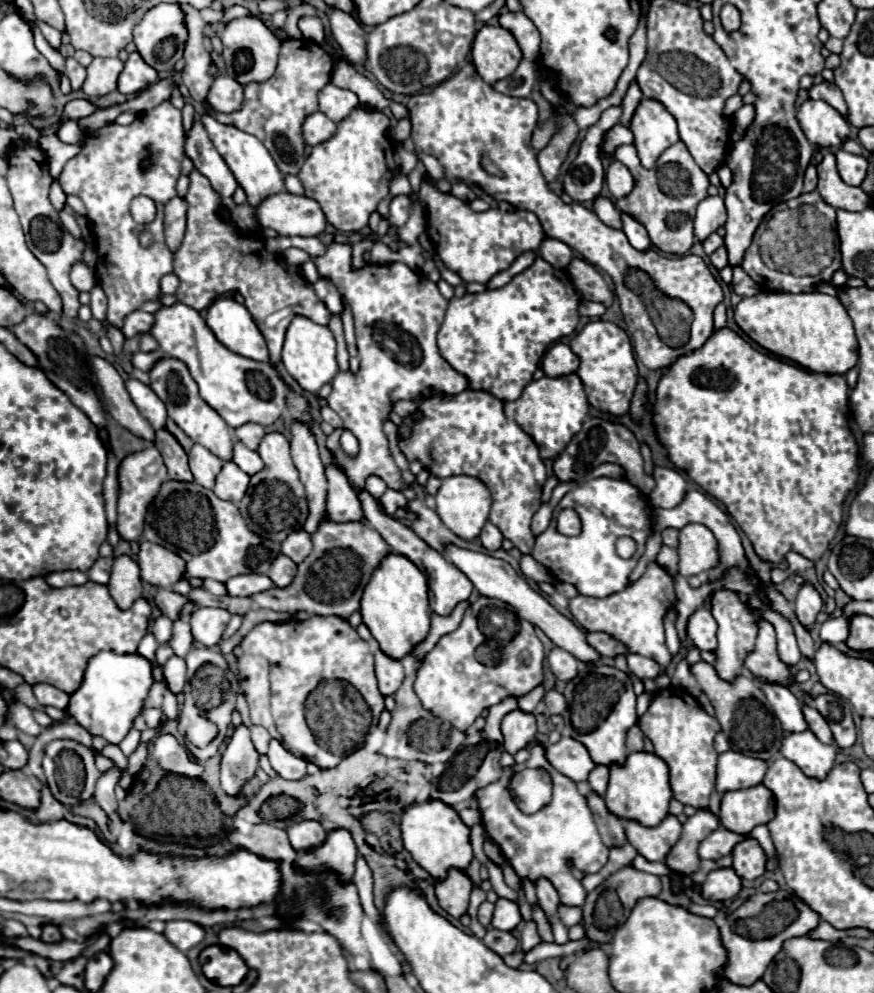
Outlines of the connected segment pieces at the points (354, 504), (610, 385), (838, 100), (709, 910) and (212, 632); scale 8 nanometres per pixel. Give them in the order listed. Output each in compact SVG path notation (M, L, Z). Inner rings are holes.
M332 464L326 468L328 478L328 518L332 522L358 522L362 520L362 506L342 470Z
M588 322L570 342L572 352L580 358L580 380L588 394L588 402L612 416L626 414L637 384L638 367L634 359L631 339L622 328L612 322Z
M820 82L820 84L816 84L816 86L810 88L808 96L810 96L812 100L824 100L824 102L828 102L828 104L830 104L832 108L836 108L842 116L846 116L846 102L844 102L842 92L838 90L836 84L832 84L832 82Z
M691 903L690 905L687 906L686 909L688 909L692 913L708 918L713 918L718 912L718 910L710 904L698 905Z
M204 606L196 608L190 618L194 640L198 640L204 646L216 646L228 620L230 612L224 608L204 608Z

